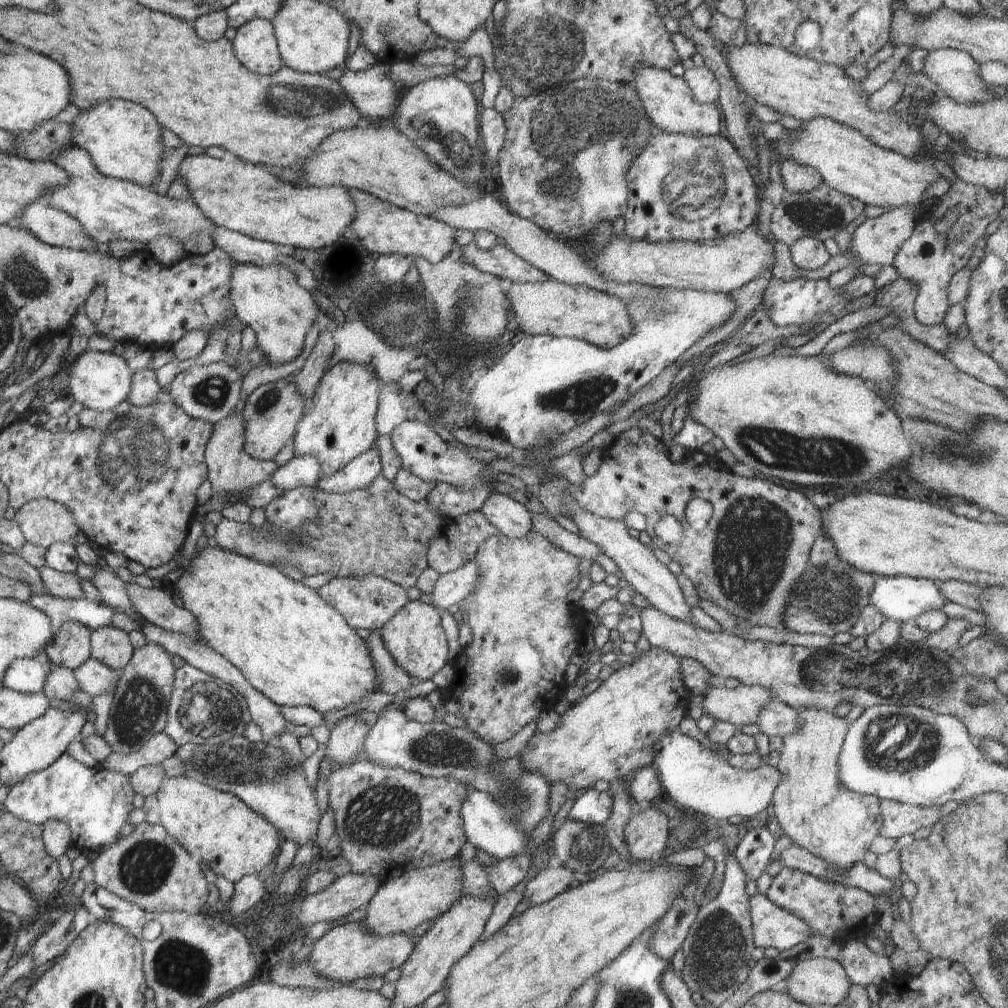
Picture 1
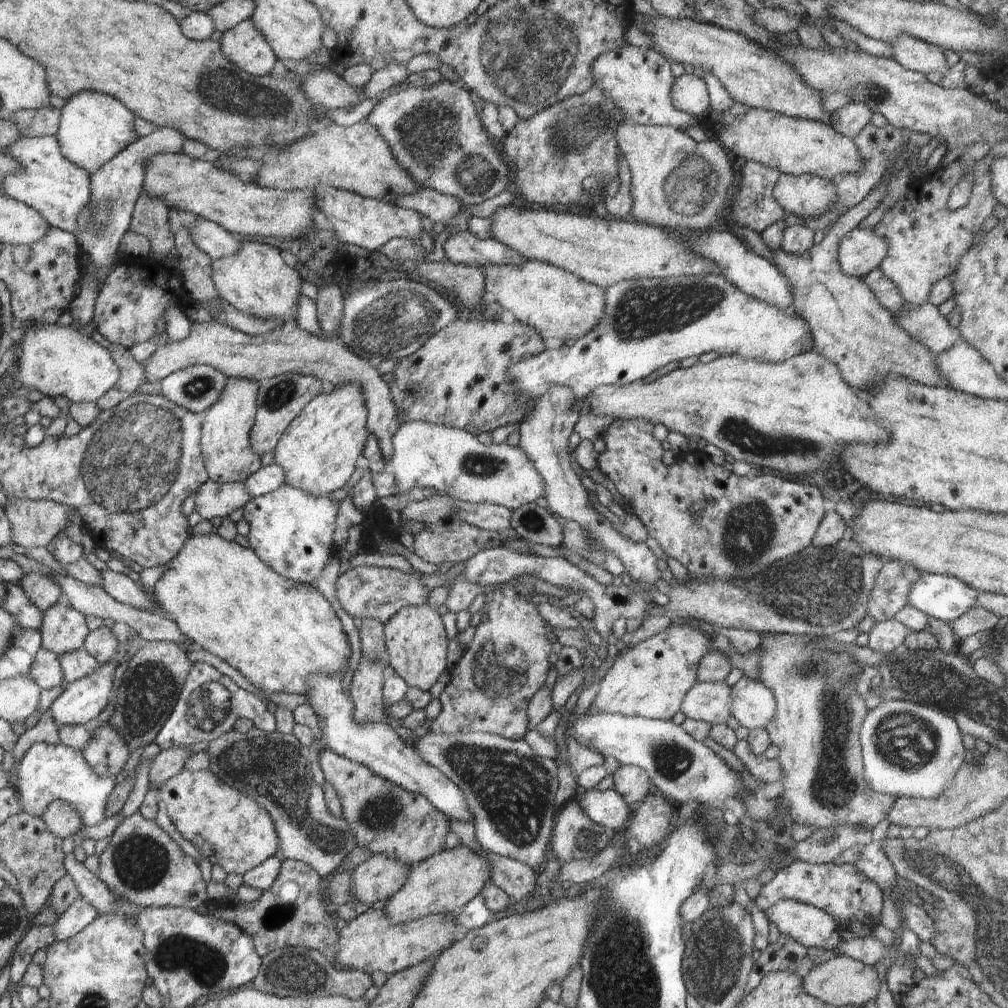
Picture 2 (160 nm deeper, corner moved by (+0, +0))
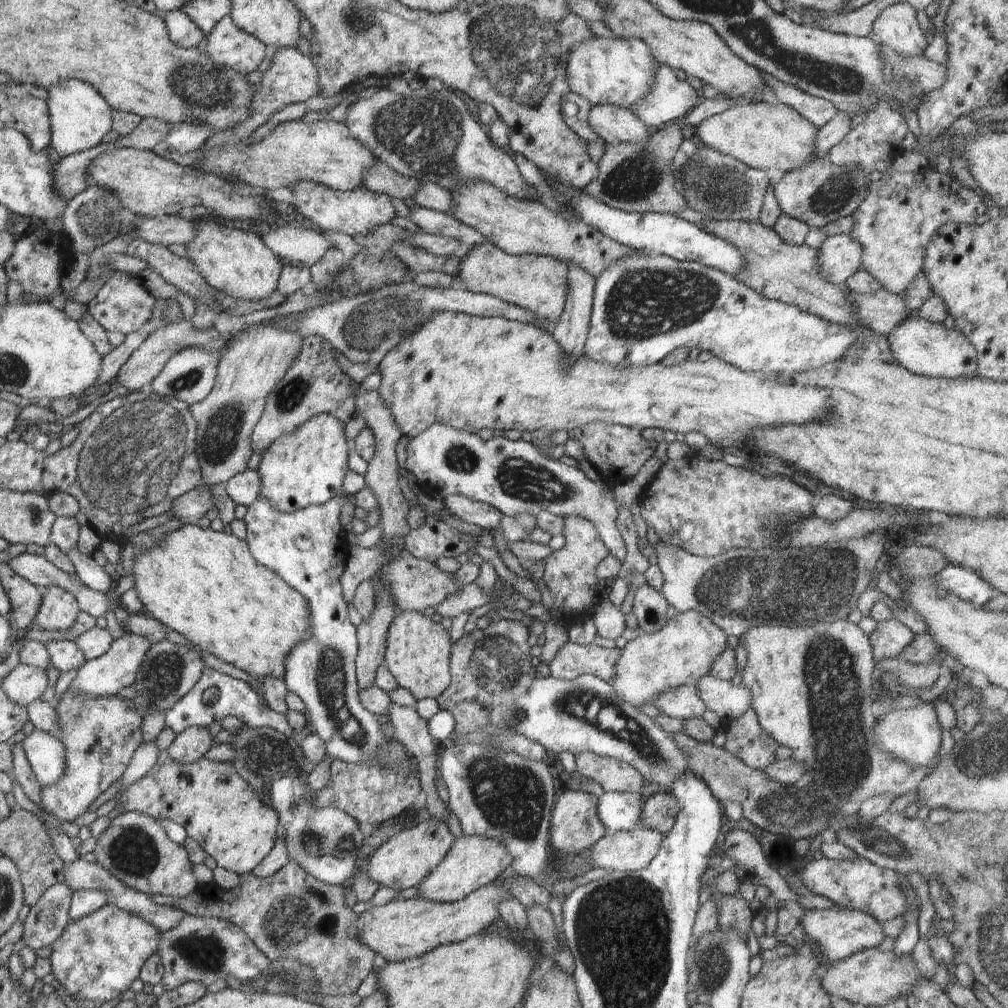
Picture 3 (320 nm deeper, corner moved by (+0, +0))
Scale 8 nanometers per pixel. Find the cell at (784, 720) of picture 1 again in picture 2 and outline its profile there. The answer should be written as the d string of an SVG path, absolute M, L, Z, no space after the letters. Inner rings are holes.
M741 677L731 688L729 714L752 730L763 728L776 714L776 701L772 691L760 681Z

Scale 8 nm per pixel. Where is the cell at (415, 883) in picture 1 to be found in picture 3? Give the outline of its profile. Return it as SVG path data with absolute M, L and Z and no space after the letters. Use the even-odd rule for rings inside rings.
M460 835L454 839L444 860L419 884L418 897L443 903L460 900L508 872L512 863L512 855L502 841L476 835Z

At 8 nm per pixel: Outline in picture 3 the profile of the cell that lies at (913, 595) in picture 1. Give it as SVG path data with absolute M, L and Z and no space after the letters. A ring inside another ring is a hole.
M946 565L936 576L937 591L950 591L962 597L965 601L982 607L997 593L986 579L983 579L974 569L962 565Z

